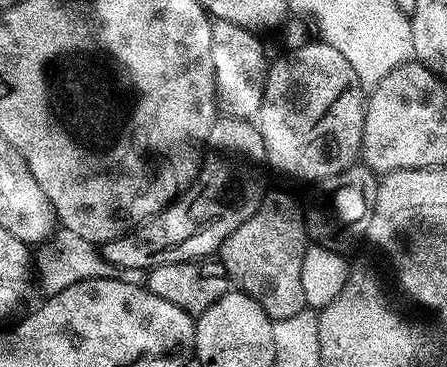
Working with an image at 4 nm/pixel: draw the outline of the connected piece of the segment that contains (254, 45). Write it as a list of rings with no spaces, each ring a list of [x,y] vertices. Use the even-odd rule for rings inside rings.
[[[214,20],[212,23],[212,70],[214,71],[214,102],[223,116],[254,120],[264,98],[268,59],[255,33],[236,26],[236,22]]]

